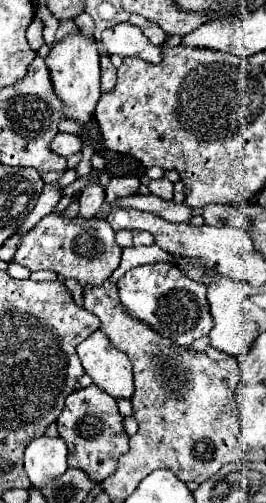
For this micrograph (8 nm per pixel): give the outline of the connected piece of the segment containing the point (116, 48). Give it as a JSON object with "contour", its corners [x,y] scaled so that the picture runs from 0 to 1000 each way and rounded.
{"contour":[[[444,46],[444,50],[383,62],[376,89],[406,109],[526,113],[556,125],[602,121],[602,93],[549,82],[541,66],[489,46]]]}

